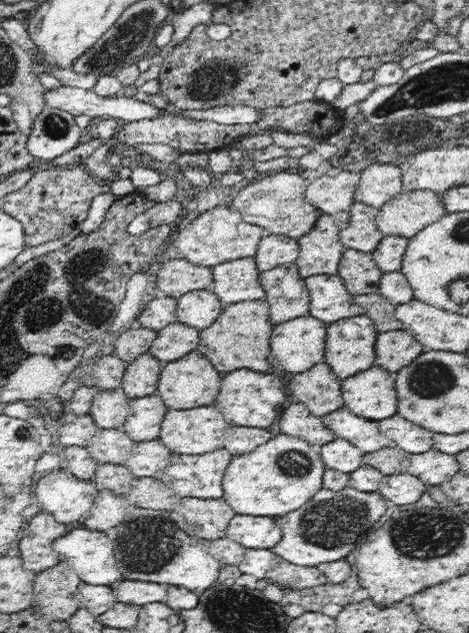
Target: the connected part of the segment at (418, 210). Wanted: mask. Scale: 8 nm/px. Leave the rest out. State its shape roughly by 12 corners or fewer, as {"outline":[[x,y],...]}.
{"outline":[[436,191],[388,200],[375,221],[384,236],[410,239],[446,213]]}

